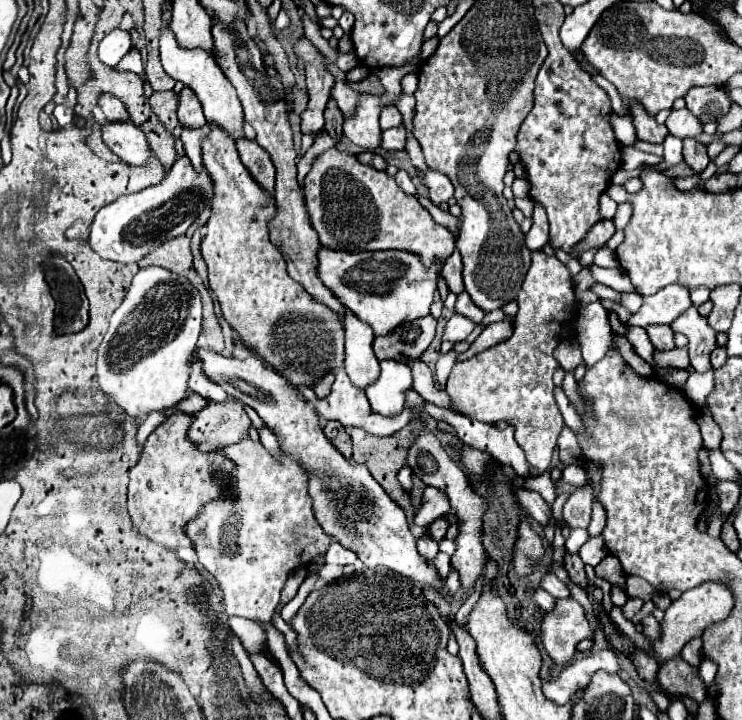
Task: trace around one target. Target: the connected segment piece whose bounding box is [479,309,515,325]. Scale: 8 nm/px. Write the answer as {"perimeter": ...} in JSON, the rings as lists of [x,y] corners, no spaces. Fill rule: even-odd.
{"perimeter":[[[496,309],[487,313],[484,319],[479,324],[489,325],[498,321],[514,322],[515,317],[505,315],[501,309]]]}

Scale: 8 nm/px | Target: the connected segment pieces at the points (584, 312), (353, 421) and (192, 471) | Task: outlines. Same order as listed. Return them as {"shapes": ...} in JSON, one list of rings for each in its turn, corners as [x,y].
{"shapes":[[[[600,302],[580,308],[576,320],[576,338],[580,342],[586,368],[606,356],[608,348],[612,346],[612,328],[608,322],[608,312]]],[[[338,368],[336,372],[336,380],[332,384],[332,394],[324,400],[320,400],[320,416],[324,420],[338,420],[342,426],[350,428],[350,426],[358,426],[358,428],[364,428],[366,432],[374,434],[374,436],[392,436],[394,432],[398,432],[400,428],[404,428],[410,420],[412,420],[412,410],[408,406],[404,406],[402,414],[394,416],[394,418],[384,418],[380,414],[374,414],[370,410],[370,404],[368,404],[368,398],[364,396],[364,390],[358,390],[350,378],[346,378],[346,372],[344,368]]],[[[176,412],[166,422],[162,422],[146,440],[140,456],[140,464],[130,470],[128,484],[128,512],[132,524],[140,534],[146,534],[152,542],[180,548],[192,546],[184,526],[190,518],[198,516],[200,508],[218,496],[226,488],[222,484],[222,462],[224,458],[216,452],[200,452],[188,440],[188,428],[194,422],[194,416]]]]}

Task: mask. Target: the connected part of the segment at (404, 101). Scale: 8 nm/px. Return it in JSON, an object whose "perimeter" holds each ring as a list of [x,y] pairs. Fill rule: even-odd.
{"perimeter":[[[404,94],[402,98],[398,98],[398,110],[404,118],[404,128],[412,134],[412,120],[414,120],[414,106],[416,106],[416,98],[412,94]]]}

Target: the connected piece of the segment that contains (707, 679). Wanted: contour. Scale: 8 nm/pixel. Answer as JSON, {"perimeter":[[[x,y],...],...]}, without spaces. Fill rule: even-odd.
{"perimeter":[[[704,658],[704,660],[700,662],[700,666],[698,666],[698,674],[702,676],[702,682],[704,682],[706,690],[708,690],[710,684],[714,682],[714,676],[716,676],[716,664],[714,664],[712,660]]]}

